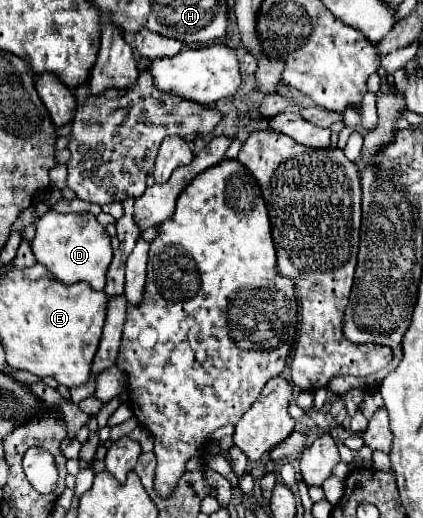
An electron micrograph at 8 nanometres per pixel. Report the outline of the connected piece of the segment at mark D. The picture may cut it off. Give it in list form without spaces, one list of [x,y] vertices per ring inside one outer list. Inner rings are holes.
[[[46,212],[36,218],[36,234],[30,242],[30,248],[36,256],[36,262],[46,266],[46,270],[66,282],[74,284],[78,280],[88,282],[94,290],[102,290],[106,282],[106,270],[112,262],[112,246],[106,228],[96,220],[94,214],[60,214],[60,212]]]

